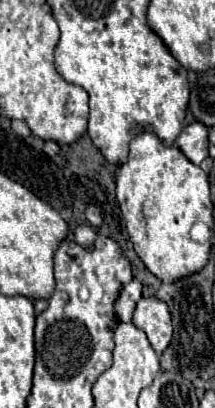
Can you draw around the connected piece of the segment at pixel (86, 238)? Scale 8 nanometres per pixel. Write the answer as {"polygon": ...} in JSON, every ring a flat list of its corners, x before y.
{"polygon":[[78,224,74,228,74,242,76,244,80,244,80,246,92,246,94,238,96,238,96,232,88,224]]}

